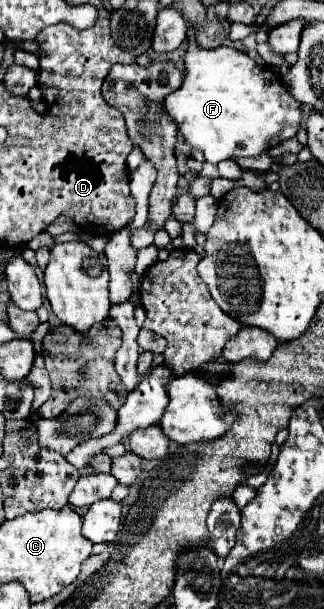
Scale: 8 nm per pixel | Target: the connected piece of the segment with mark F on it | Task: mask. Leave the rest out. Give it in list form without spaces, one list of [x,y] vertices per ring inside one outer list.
[[[190,46],[186,54],[186,74],[184,84],[176,92],[172,92],[166,102],[166,112],[176,120],[178,130],[182,132],[186,144],[192,148],[200,148],[206,154],[206,162],[218,164],[236,156],[258,156],[268,148],[268,140],[280,136],[280,140],[288,140],[298,134],[304,124],[302,118],[302,102],[298,102],[278,80],[268,80],[266,70],[258,68],[256,62],[234,48],[214,48],[204,50],[198,46]]]

